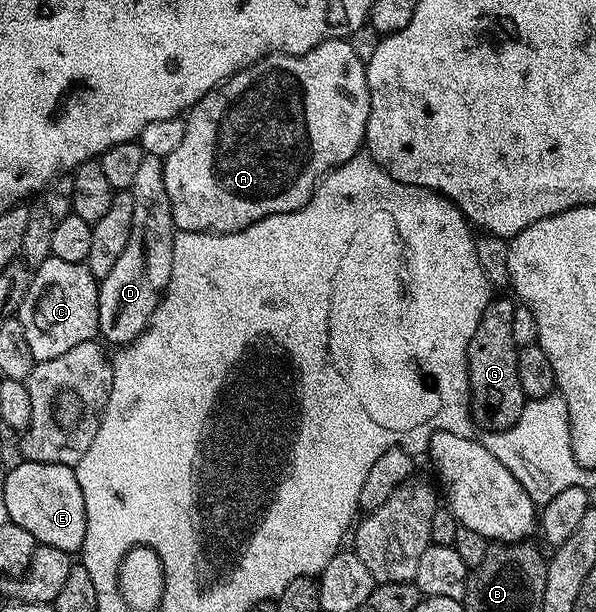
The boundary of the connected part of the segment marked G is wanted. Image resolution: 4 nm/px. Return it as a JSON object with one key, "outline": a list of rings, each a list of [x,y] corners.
{"outline":[[[511,296],[489,300],[486,311],[478,323],[478,331],[474,331],[474,339],[470,339],[468,348],[468,391],[473,418],[480,421],[488,431],[508,429],[518,423],[522,415],[526,398],[522,391],[522,383],[518,379],[518,346],[514,343],[514,335],[510,331],[510,319],[514,315],[517,302]]]}

